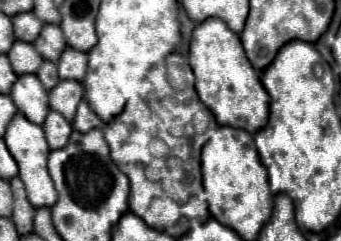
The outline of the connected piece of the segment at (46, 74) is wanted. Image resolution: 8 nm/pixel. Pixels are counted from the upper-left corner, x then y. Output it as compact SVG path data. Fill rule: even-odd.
M44 61L42 67L40 67L40 71L38 71L36 75L40 77L42 85L44 85L48 91L60 81L60 77L58 77L58 69L56 69L56 63L52 63L52 61Z

